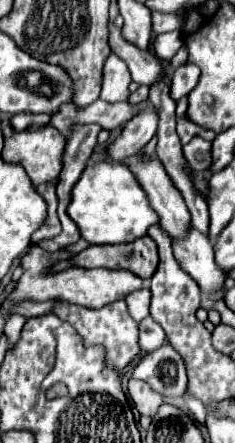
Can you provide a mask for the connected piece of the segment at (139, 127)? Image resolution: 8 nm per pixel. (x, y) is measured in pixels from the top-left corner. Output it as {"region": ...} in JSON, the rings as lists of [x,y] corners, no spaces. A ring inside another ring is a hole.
{"region":[[[149,105],[149,109],[141,109],[141,113],[123,127],[119,137],[111,145],[107,145],[105,155],[113,161],[123,161],[131,155],[137,155],[149,143],[155,131],[157,113],[153,113],[153,105]]]}

